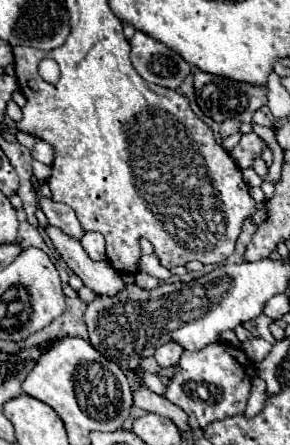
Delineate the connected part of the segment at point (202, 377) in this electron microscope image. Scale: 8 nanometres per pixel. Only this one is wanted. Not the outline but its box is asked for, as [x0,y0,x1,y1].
[164,341,256,429]

